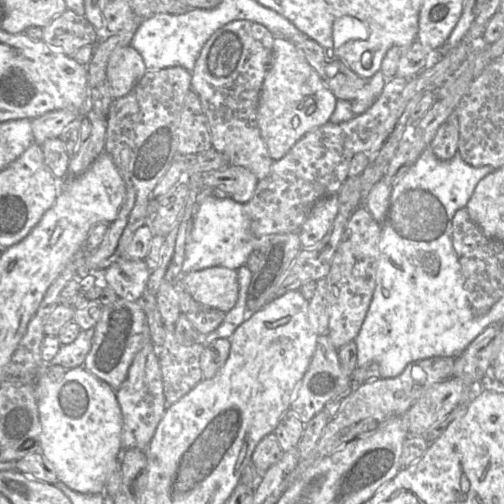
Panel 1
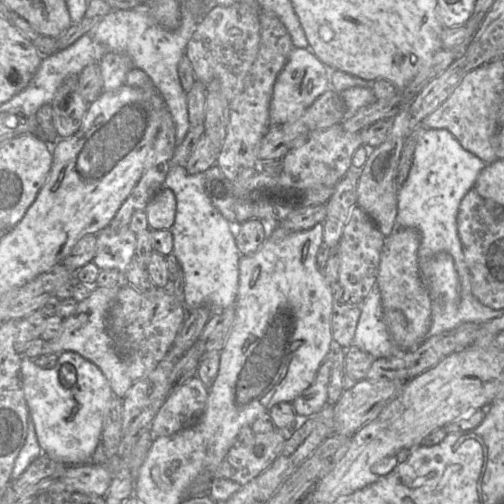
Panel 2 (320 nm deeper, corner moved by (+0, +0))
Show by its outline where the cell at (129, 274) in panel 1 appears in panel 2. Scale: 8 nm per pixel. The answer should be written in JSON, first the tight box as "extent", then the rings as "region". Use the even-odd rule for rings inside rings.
{"extent":[93,226,136,273],"region":[[[110,226],[96,234],[96,254],[93,262],[102,269],[125,273],[135,257],[136,234],[129,228],[113,230]]]}

